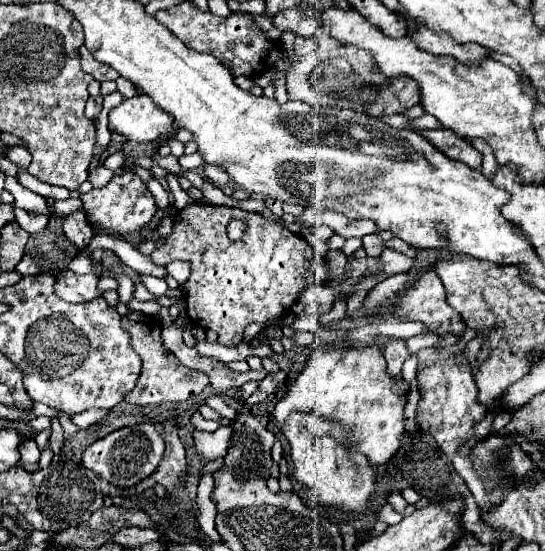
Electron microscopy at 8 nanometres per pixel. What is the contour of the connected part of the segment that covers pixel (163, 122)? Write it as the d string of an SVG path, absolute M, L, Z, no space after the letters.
M136 94L134 98L126 98L122 104L112 108L108 114L110 130L132 142L156 142L162 134L170 132L172 122L174 122L172 116L166 110L158 108L158 104L150 102L146 94Z

